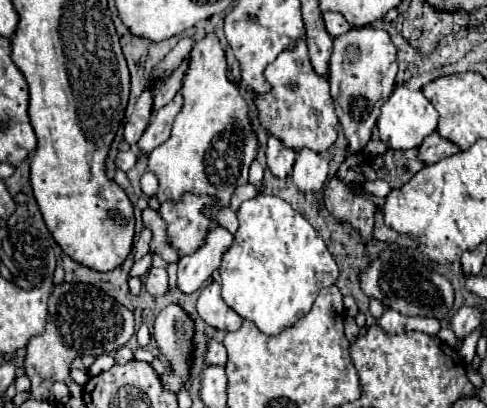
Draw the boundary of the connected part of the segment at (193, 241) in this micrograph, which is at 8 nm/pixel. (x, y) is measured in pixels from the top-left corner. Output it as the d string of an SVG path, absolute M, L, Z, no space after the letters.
M192 193L182 195L178 203L166 201L160 205L158 215L168 225L168 243L178 251L180 257L194 253L204 243L204 235L208 233L208 229L216 225L202 213L204 207L212 205L212 197L198 197Z

